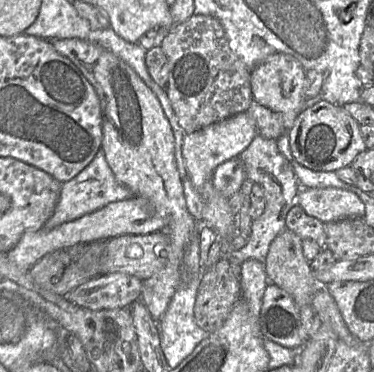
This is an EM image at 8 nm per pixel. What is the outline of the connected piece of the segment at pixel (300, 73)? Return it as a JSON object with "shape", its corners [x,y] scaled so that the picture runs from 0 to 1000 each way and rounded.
{"shape":[[[733,142],[671,188],[674,261],[687,277],[743,304],[759,341],[773,349],[797,312],[816,293],[818,188],[783,151],[762,142]]]}

